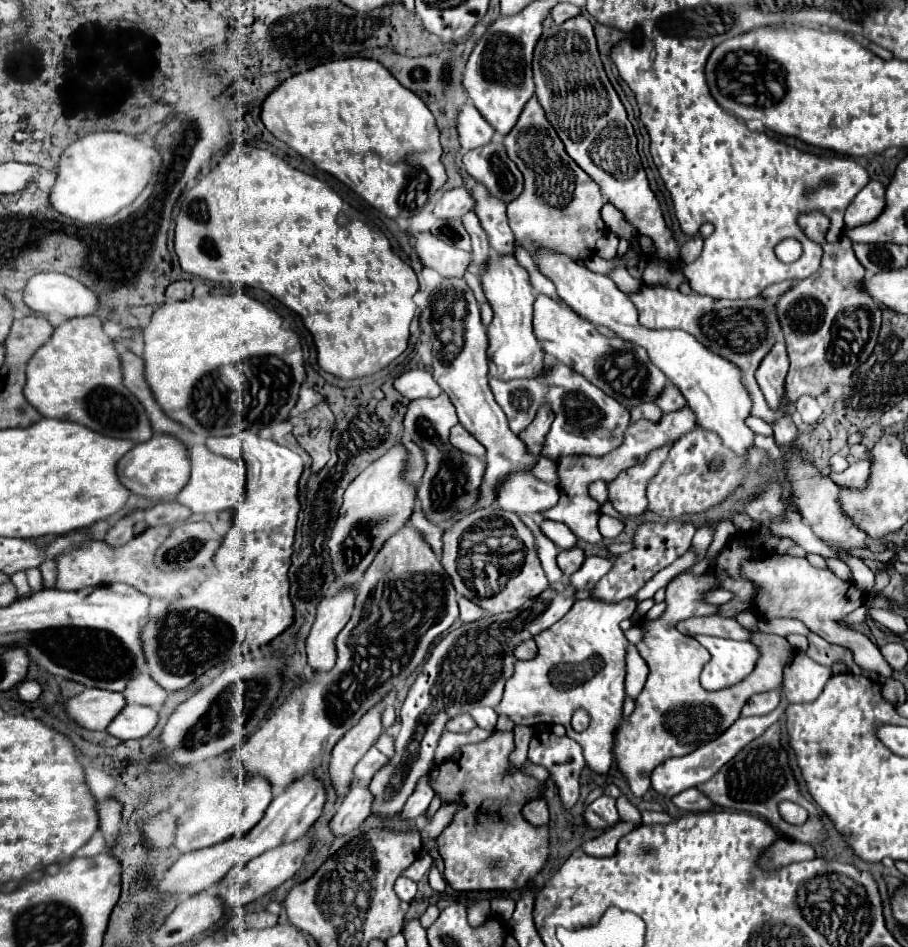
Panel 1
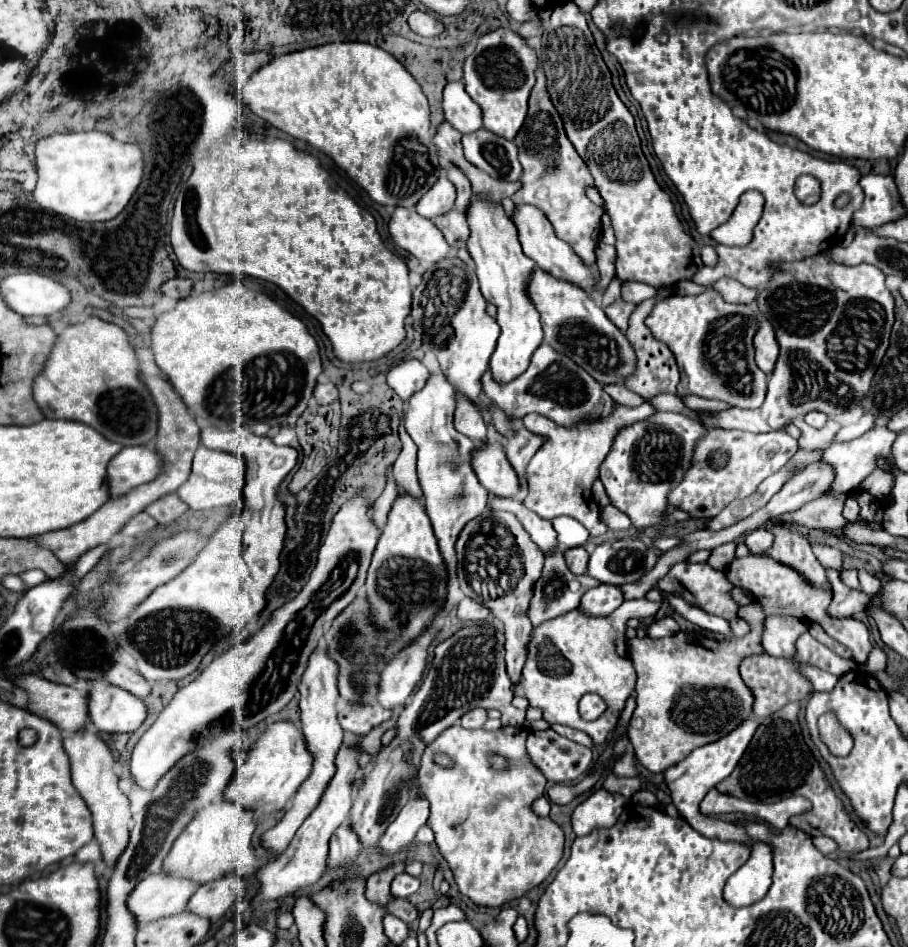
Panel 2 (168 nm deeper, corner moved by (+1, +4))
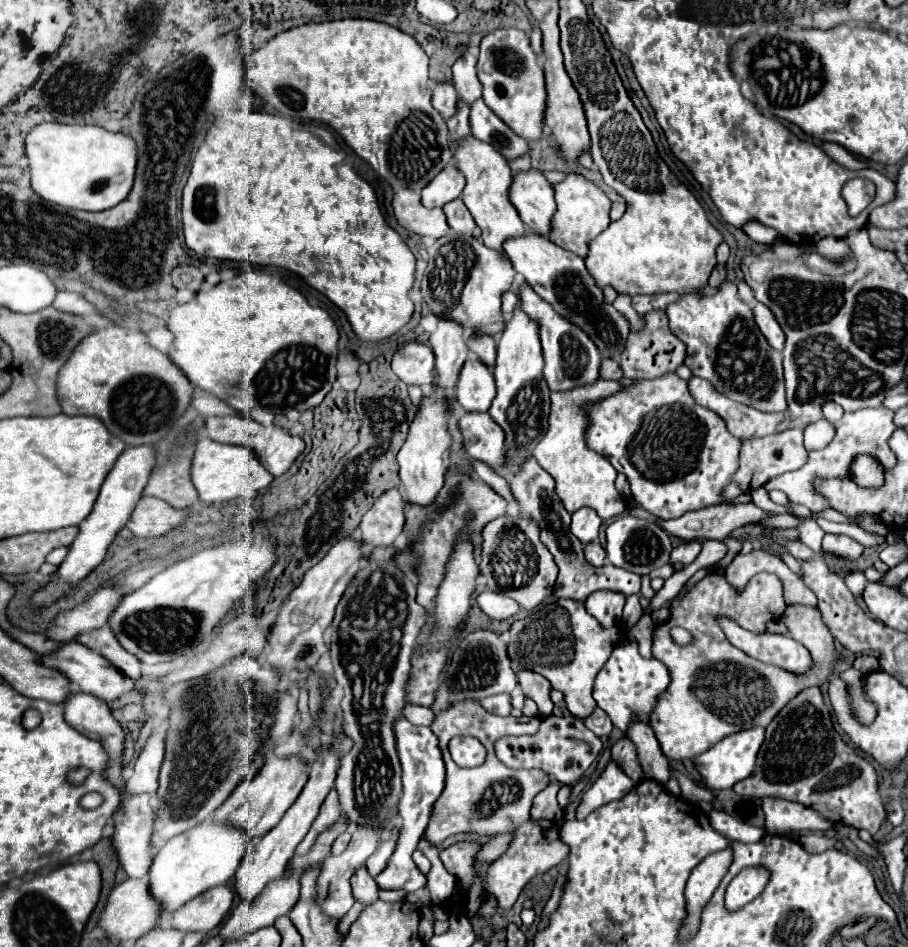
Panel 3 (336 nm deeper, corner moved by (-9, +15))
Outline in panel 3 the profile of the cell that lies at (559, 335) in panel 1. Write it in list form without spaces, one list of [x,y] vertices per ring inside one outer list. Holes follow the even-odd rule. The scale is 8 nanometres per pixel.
[[[520,236],[504,244],[504,252],[508,254],[516,274],[530,284],[530,288],[546,300],[562,318],[582,328],[590,340],[598,346],[602,358],[618,360],[620,352],[626,348],[626,340],[630,334],[628,318],[618,312],[612,304],[604,300],[602,290],[596,286],[594,278],[588,274],[584,260],[550,240],[542,240],[542,236]]]

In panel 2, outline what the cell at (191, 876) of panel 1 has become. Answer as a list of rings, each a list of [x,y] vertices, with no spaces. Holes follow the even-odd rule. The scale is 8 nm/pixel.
[[[164,873],[150,875],[134,887],[126,899],[126,907],[134,915],[138,927],[142,927],[150,921],[184,911],[188,899],[198,887],[198,883],[188,879],[166,877]]]

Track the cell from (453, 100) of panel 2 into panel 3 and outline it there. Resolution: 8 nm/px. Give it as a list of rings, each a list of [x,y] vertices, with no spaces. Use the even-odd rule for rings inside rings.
[[[464,54],[452,66],[452,84],[464,104],[474,104],[482,98],[482,84],[476,76],[476,56]]]

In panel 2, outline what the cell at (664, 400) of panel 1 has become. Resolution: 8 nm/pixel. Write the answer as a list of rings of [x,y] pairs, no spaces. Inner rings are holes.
[[[656,299],[642,301],[636,307],[636,311],[630,315],[630,327],[626,331],[628,341],[632,343],[632,349],[636,351],[636,375],[632,375],[632,379],[628,379],[626,387],[632,389],[634,393],[642,395],[644,399],[650,399],[650,397],[660,395],[660,393],[676,393],[676,385],[680,381],[678,365],[676,365],[676,359],[674,359],[672,351],[668,351],[668,347],[664,343],[654,339],[654,335],[648,331],[646,323],[644,323],[644,319],[652,311],[654,303],[656,303]]]

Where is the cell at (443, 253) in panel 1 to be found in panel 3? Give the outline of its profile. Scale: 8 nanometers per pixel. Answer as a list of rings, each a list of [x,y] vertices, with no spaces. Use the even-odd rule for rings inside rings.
[[[406,188],[396,192],[392,200],[392,208],[400,226],[404,226],[408,232],[414,232],[418,236],[438,240],[446,236],[446,232],[450,230],[442,208],[432,208],[432,210],[424,208],[420,202],[420,194],[414,190]]]

